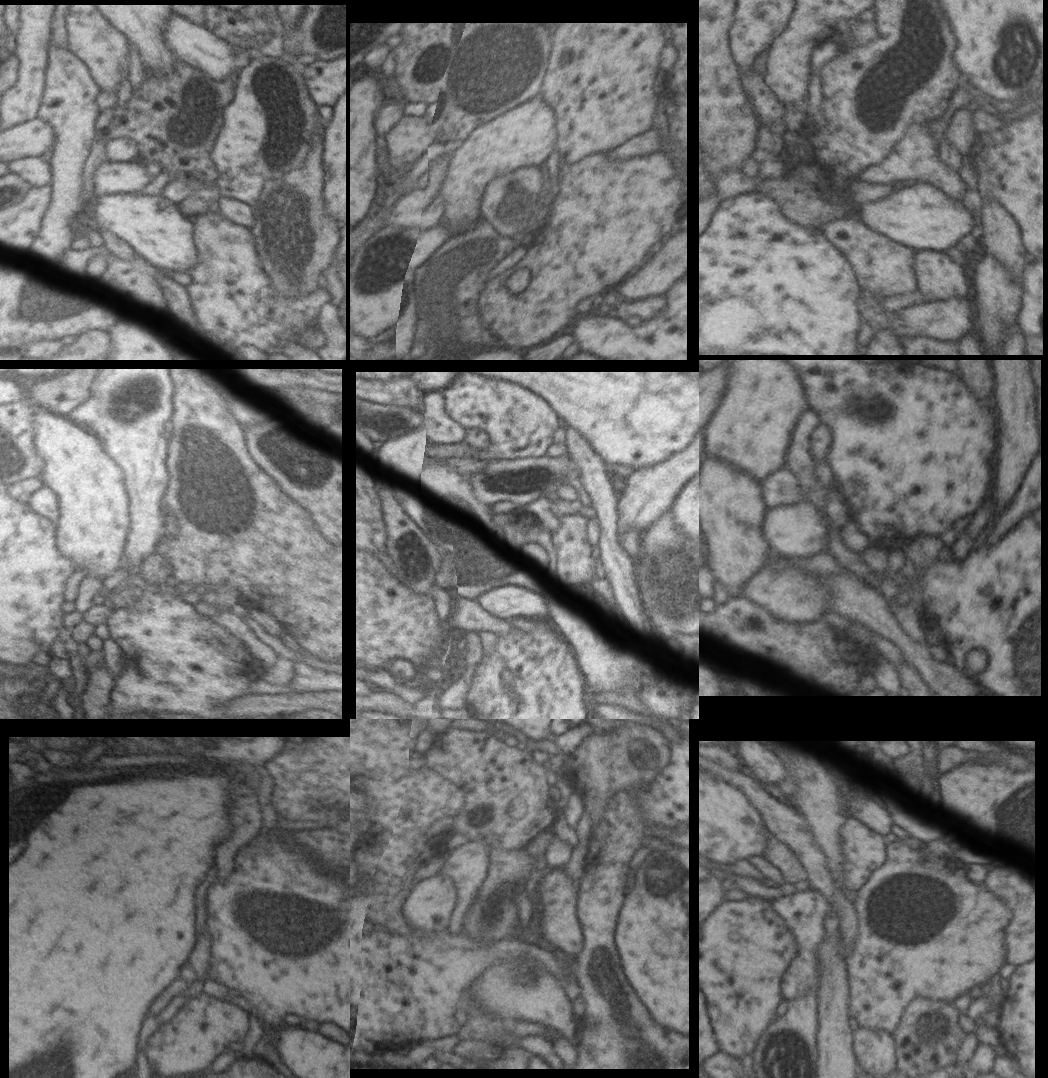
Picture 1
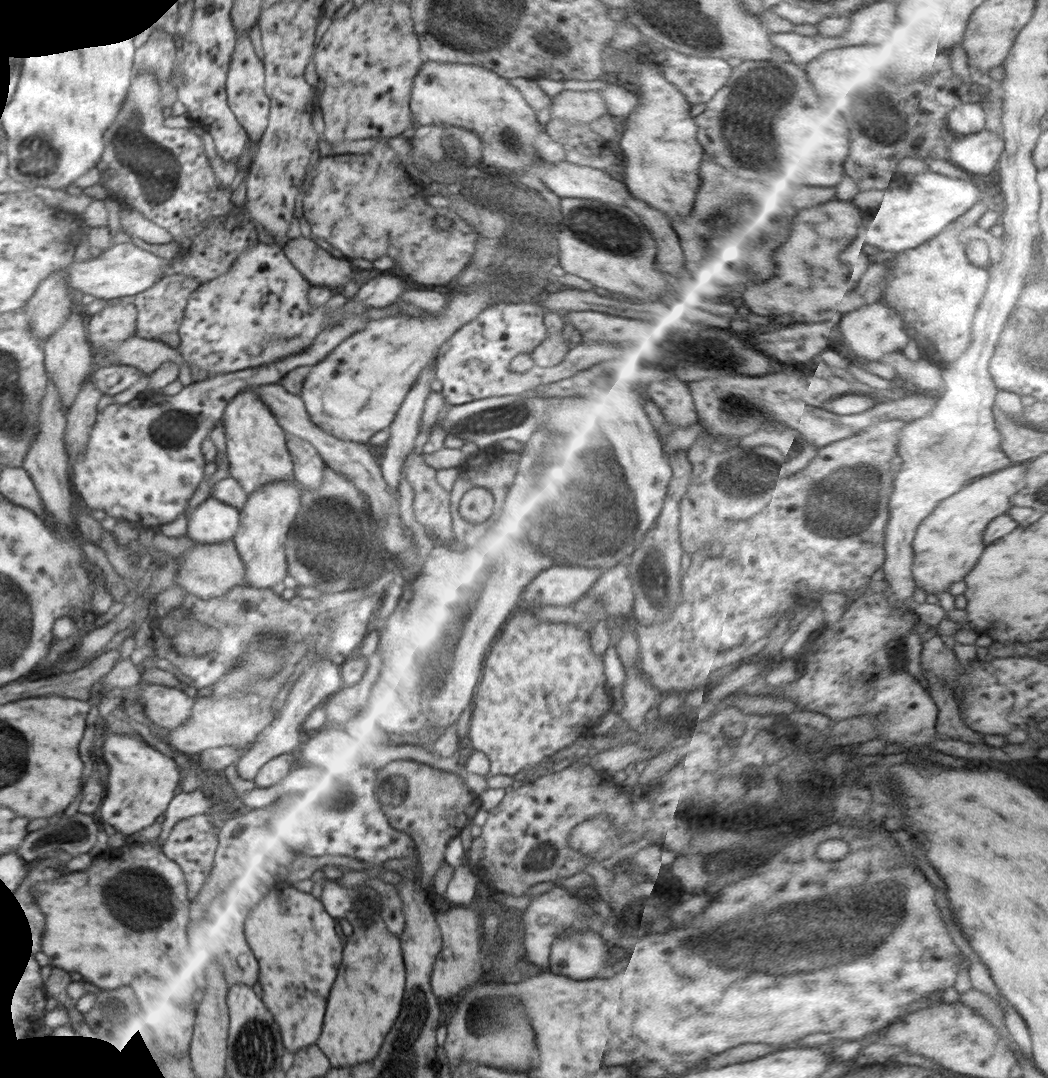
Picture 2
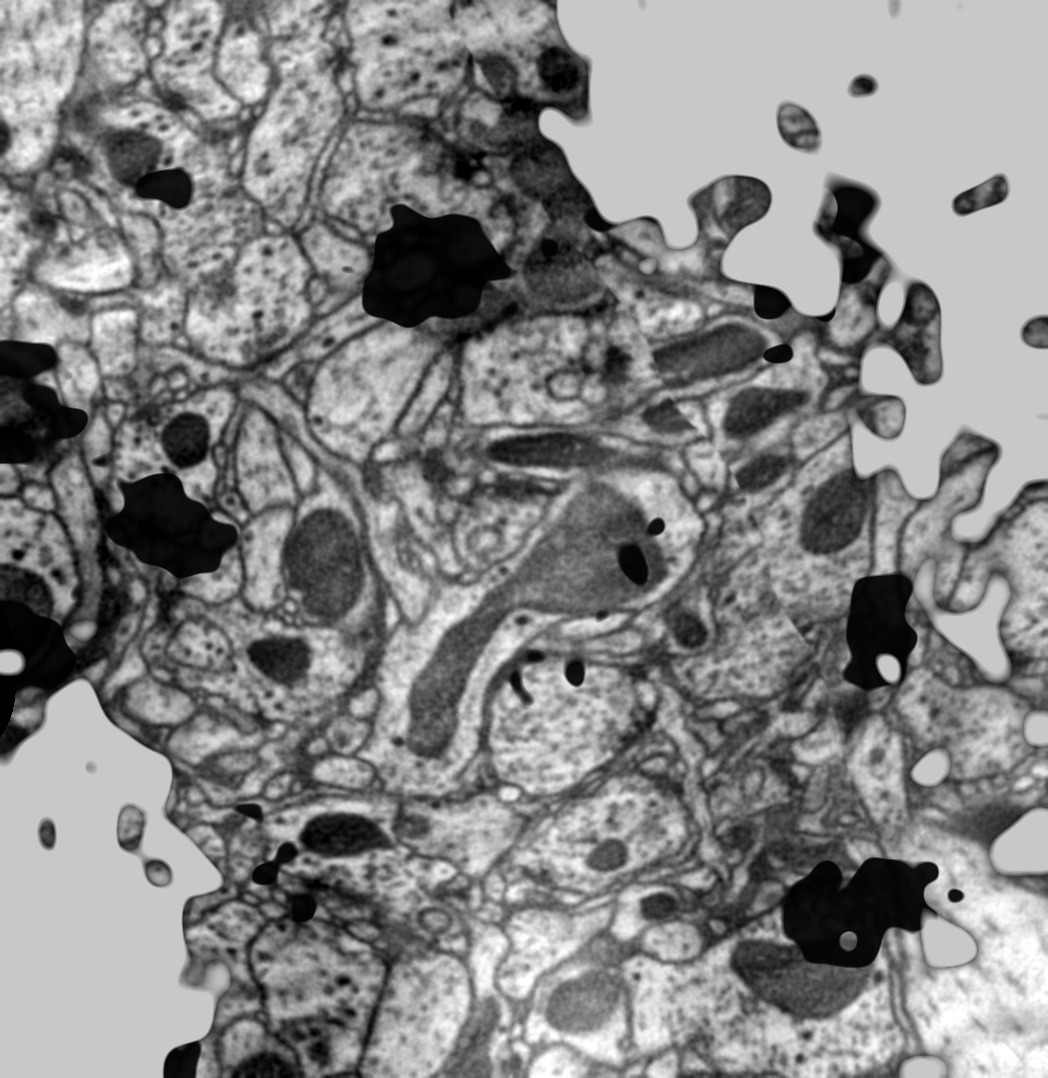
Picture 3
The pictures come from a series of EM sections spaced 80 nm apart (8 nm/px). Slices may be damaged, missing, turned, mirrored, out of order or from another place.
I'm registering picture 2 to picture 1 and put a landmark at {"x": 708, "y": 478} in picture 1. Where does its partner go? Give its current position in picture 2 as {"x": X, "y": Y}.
{"x": 289, "y": 485}

